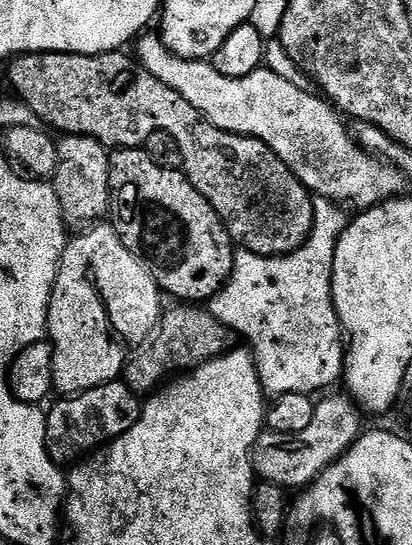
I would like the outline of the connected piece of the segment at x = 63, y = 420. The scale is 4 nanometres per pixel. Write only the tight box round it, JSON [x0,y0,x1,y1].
[45,380,144,468]

